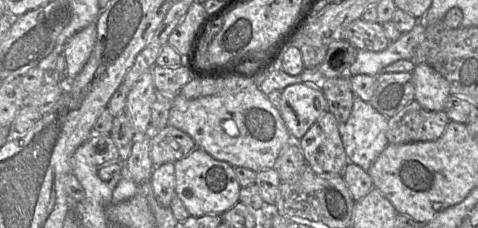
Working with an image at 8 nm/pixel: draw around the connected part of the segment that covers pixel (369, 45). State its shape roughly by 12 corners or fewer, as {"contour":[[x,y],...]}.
{"contour":[[356,19],[345,39],[357,49],[383,51],[390,44],[382,23]]}

